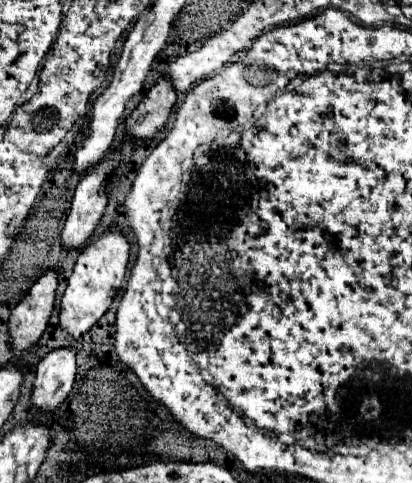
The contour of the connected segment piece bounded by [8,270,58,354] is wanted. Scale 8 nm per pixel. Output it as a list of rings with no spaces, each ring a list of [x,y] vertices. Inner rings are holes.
[[[44,272],[28,294],[16,304],[10,314],[10,336],[16,354],[30,350],[46,330],[48,318],[54,310],[54,296],[58,288],[58,272]]]

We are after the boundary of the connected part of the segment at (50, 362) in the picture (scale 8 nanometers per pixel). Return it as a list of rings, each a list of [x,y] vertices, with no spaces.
[[[66,346],[46,354],[36,366],[32,404],[40,410],[58,408],[74,386],[76,348]]]

